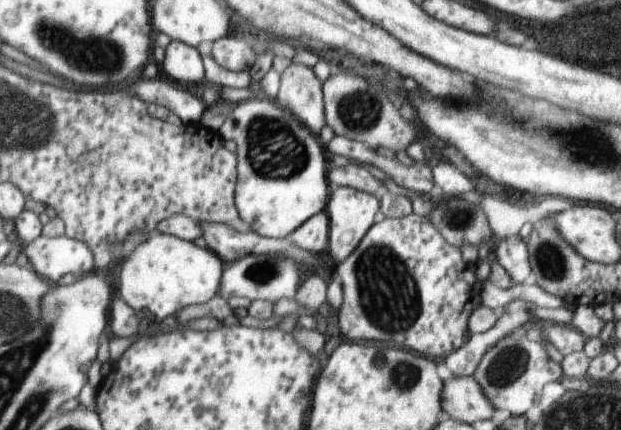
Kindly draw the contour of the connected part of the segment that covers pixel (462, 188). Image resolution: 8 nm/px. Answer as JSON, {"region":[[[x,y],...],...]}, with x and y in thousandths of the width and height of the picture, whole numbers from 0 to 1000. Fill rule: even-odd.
{"region":[[[718,367],[707,372],[704,386],[696,391],[699,402],[699,430],[712,440],[720,456],[746,456],[765,451],[765,423],[742,402],[742,398]]]}

